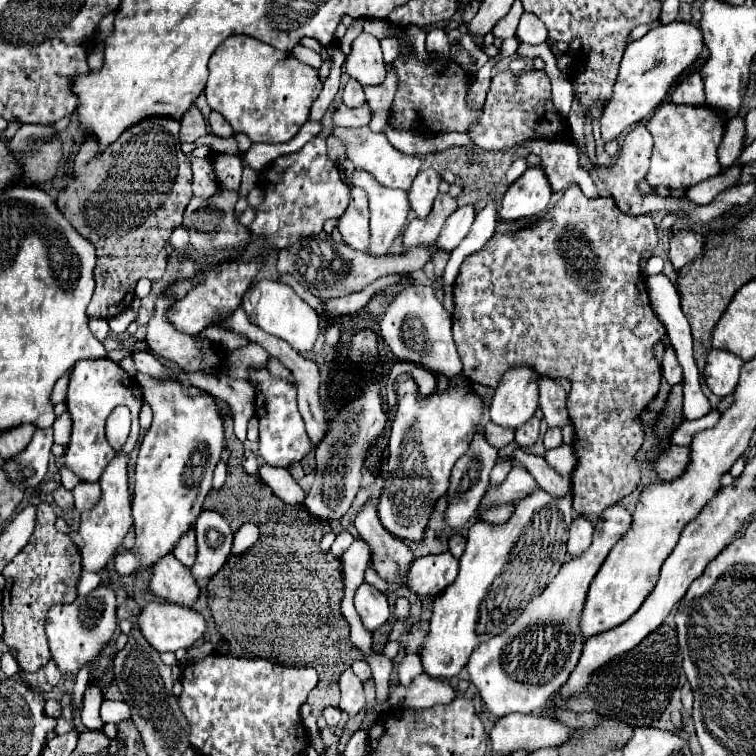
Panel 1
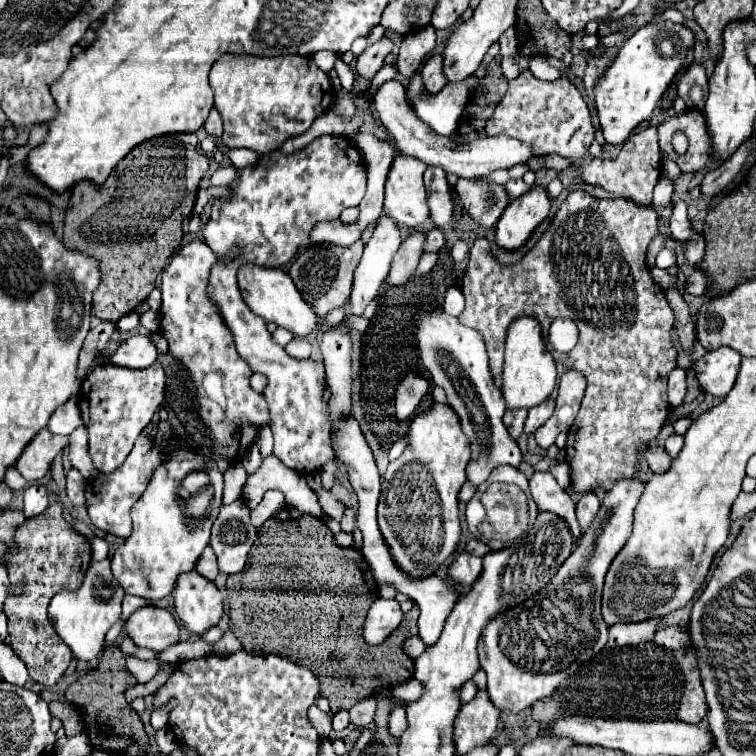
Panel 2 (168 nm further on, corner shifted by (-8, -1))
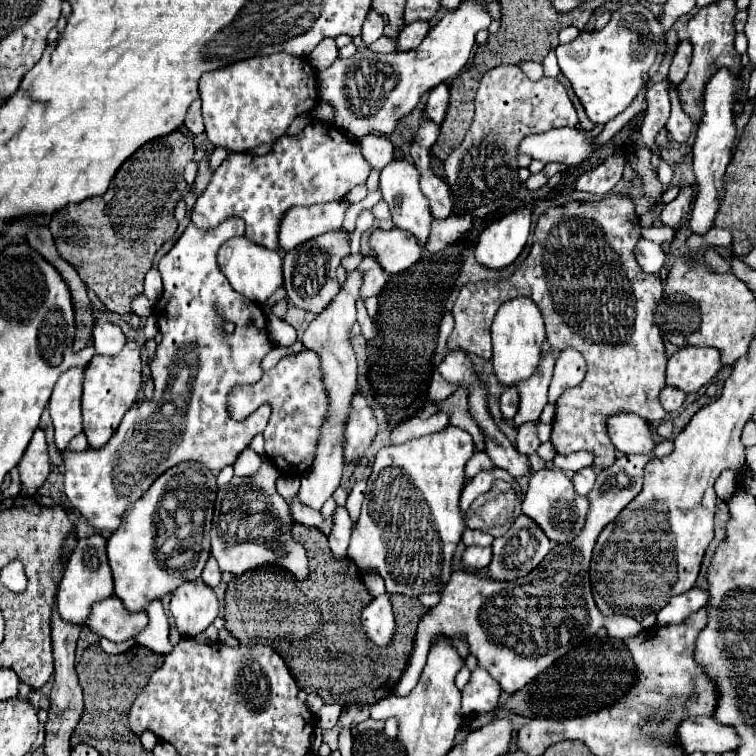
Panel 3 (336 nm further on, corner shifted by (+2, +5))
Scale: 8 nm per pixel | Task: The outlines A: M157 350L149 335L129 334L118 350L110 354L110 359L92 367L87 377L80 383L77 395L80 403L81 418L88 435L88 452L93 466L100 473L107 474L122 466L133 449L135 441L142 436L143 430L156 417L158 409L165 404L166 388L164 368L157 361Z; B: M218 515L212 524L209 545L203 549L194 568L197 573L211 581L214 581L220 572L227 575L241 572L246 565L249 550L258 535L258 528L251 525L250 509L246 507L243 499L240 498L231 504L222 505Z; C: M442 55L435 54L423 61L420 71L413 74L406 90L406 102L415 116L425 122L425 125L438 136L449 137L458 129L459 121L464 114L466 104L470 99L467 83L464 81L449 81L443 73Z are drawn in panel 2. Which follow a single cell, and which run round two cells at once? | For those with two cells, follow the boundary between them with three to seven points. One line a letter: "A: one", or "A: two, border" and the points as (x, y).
A: two, border (156, 361), (141, 369), (107, 362)
B: two, border (209, 544), (216, 558), (220, 571)
C: two, border (420, 70), (424, 87), (430, 93), (436, 93), (449, 82)

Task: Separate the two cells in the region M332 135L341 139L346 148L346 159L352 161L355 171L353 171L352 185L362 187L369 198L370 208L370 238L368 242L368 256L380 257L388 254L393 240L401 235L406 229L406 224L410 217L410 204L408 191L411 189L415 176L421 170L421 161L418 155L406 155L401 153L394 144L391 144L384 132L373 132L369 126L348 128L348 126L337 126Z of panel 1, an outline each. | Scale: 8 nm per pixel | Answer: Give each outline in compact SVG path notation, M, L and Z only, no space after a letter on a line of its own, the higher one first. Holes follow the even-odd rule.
M337 126L332 131L332 135L343 141L346 159L351 160L355 168L366 169L379 185L385 188L402 189L405 192L411 189L415 176L421 170L418 155L401 153L394 144L391 144L384 132L373 132L369 126L358 128Z
M355 168L353 171L352 185L362 187L369 198L370 208L370 238L368 242L368 256L380 257L388 254L393 240L406 229L410 217L410 204L408 192L402 189L391 189L379 185L375 178L366 169Z

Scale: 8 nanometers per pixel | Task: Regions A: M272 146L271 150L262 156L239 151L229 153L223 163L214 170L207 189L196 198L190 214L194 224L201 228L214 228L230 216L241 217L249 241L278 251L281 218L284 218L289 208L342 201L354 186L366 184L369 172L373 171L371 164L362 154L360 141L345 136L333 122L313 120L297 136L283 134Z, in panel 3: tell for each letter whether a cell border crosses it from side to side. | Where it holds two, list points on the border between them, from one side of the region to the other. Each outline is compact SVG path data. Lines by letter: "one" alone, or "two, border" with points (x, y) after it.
A: one

